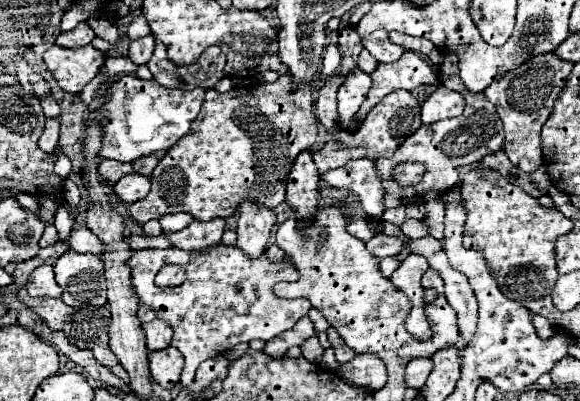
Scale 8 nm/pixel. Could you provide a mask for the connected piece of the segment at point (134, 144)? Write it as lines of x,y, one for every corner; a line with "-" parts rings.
123,76
111,84
107,102
99,108
99,118
103,118
105,138
101,158
111,158
119,162
133,162
147,154
163,154
175,146
189,130
203,104
205,90
195,88
191,92
179,88
163,88
155,80
141,80
137,76

